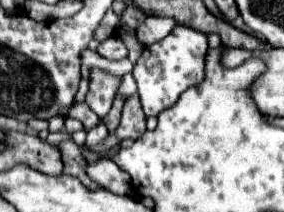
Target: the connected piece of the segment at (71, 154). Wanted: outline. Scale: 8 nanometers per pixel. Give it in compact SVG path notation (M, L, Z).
M63 141L59 143L59 149L61 149L61 155L63 155L63 173L69 173L69 175L75 175L79 177L79 181L85 185L85 187L91 187L91 189L99 189L99 185L95 181L89 179L85 167L87 167L87 161L85 157L81 155L81 149L73 143L73 141Z

